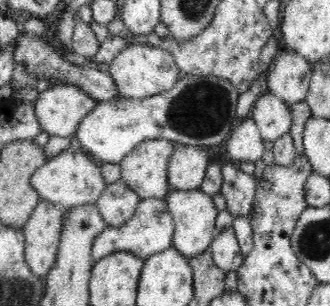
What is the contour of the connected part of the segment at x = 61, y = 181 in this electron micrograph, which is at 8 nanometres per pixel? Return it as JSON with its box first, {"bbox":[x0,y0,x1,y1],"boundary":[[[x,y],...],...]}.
{"bbox":[29,149,107,207],"boundary":[[[66,149],[58,156],[48,159],[48,162],[41,168],[38,168],[29,183],[34,187],[34,190],[39,194],[39,198],[48,200],[57,206],[68,207],[95,204],[100,198],[100,194],[107,187],[100,173],[100,166],[90,154],[84,154],[80,151]]]}

